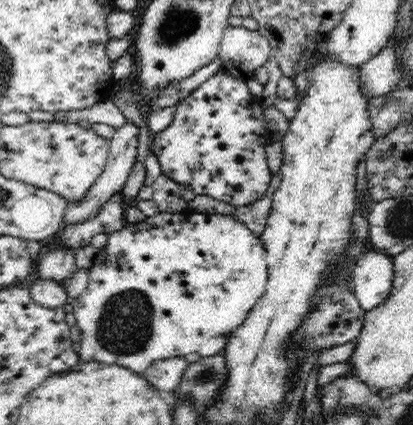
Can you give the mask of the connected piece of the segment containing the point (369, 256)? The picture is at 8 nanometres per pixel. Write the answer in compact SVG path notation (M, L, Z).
M377 250L363 253L355 262L351 287L359 306L365 311L379 306L393 288L392 257Z

